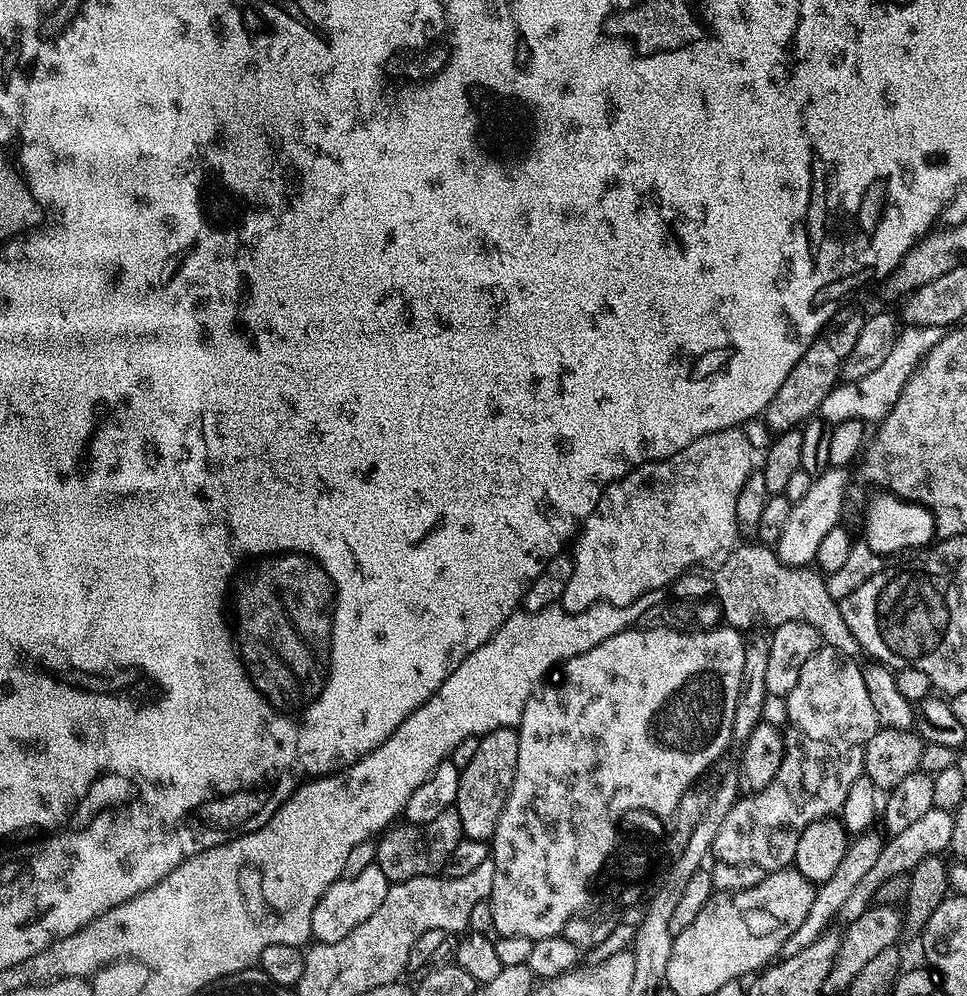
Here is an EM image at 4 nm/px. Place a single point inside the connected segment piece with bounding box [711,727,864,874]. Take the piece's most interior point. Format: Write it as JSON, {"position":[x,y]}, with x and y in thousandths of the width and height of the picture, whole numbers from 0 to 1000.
{"position":[789,831]}

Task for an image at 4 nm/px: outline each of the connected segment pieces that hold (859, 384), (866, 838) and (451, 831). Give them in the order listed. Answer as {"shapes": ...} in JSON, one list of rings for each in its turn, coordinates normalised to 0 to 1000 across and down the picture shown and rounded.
{"shapes":[[[[936,328],[930,334],[916,359],[912,362],[912,367],[908,371],[896,376],[896,380],[884,384],[869,384],[860,391],[858,396],[854,396],[852,403],[848,405],[847,417],[855,422],[857,427],[863,428],[876,422],[892,422],[895,424],[909,424],[929,404],[929,396],[937,388],[941,376],[948,369],[951,362],[967,347],[969,338],[963,329],[940,329]]],[[[897,833],[888,836],[879,846],[875,857],[872,858],[871,864],[863,870],[862,877],[858,882],[853,884],[845,893],[842,907],[838,910],[838,918],[826,930],[825,934],[817,940],[808,952],[808,961],[821,961],[822,958],[827,958],[829,954],[840,949],[853,934],[860,922],[861,924],[868,919],[872,907],[879,902],[880,895],[884,890],[887,890],[888,883],[898,882],[901,874],[911,866],[912,855],[914,853],[915,842],[904,835],[905,833]]],[[[471,809],[457,813],[457,817],[453,817],[453,821],[449,821],[449,825],[441,825],[440,827],[414,826],[402,830],[388,844],[388,867],[406,888],[420,886],[424,882],[456,879],[463,870],[465,857],[469,857],[469,849],[474,849],[474,845],[481,842],[478,821],[474,821],[474,813]]]]}

